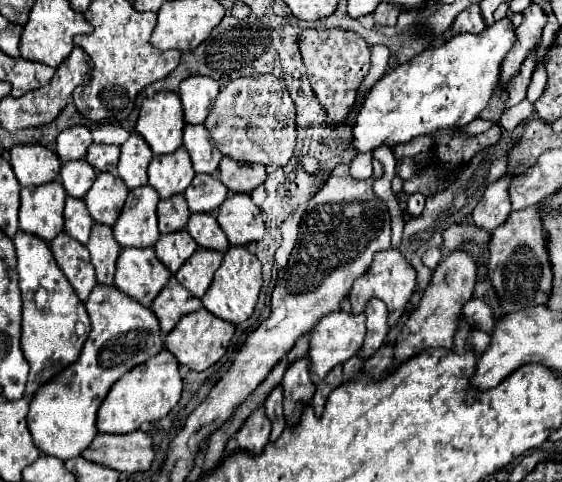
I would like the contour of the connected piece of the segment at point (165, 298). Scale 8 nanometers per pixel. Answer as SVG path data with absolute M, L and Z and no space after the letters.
M175 277L169 279L169 283L161 289L161 293L155 297L151 305L153 313L159 319L163 335L167 335L183 315L193 313L201 307L203 307L201 299L193 297Z

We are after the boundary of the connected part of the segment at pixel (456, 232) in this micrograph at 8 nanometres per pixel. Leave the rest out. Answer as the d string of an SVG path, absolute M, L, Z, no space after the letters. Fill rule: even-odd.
M451 225L447 231L443 231L443 249L453 251L455 247L463 245L465 241L475 241L475 243L487 243L489 233L475 227L475 225Z

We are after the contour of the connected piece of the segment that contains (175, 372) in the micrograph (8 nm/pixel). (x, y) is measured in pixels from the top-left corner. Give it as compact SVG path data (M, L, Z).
M163 349L155 359L131 369L123 379L119 379L119 383L115 383L115 387L111 387L107 399L103 399L103 405L99 407L97 429L101 433L131 433L143 423L155 423L175 407L181 391L183 381L179 375L179 363L167 349Z

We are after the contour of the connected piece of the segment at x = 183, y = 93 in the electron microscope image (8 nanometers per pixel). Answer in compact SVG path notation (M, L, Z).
M193 75L185 79L179 87L179 97L183 103L183 113L187 123L203 123L219 95L219 83L211 77Z

